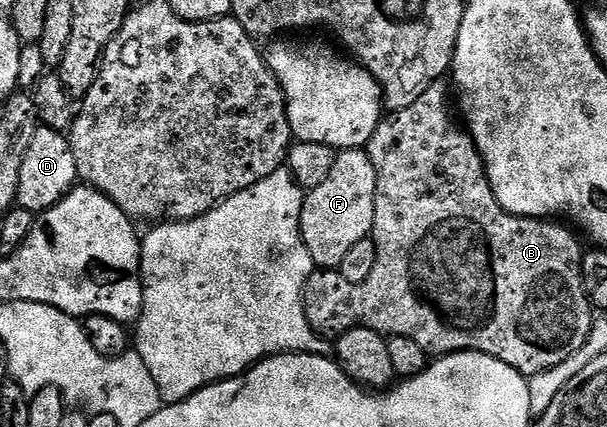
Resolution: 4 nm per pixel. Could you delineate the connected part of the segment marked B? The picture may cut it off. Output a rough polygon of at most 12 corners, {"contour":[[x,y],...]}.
{"contour":[[444,82],[387,113],[357,326],[524,376],[591,329],[569,225],[494,199]]}

